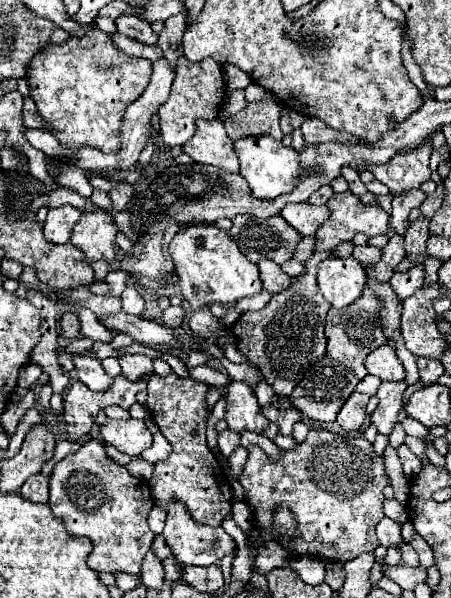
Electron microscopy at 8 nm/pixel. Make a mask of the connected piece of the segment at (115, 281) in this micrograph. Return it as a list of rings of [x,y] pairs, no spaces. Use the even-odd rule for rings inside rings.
[[[110,270],[108,272],[106,282],[108,282],[110,290],[112,290],[112,296],[120,296],[122,294],[122,290],[126,288],[126,278],[128,278],[128,274],[124,270]]]

